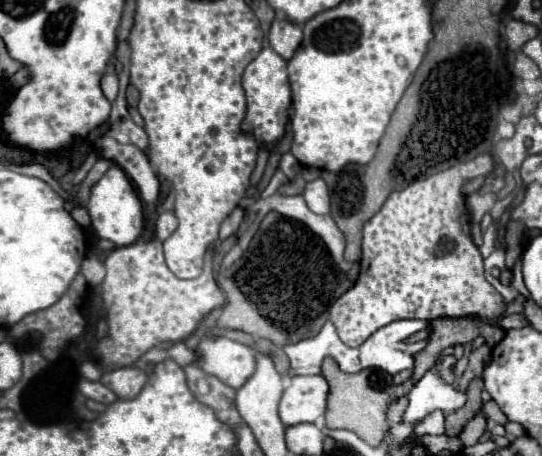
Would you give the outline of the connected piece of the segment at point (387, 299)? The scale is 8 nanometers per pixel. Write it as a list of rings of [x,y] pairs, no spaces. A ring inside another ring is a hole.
[[[478,155],[466,163],[458,163],[446,171],[440,171],[436,175],[430,175],[422,181],[414,181],[410,183],[406,189],[402,191],[392,191],[386,199],[386,203],[382,205],[382,209],[364,225],[364,241],[362,241],[362,269],[360,269],[360,275],[358,275],[358,281],[354,283],[352,289],[348,289],[342,297],[336,299],[336,303],[330,307],[330,319],[332,323],[336,325],[336,331],[340,335],[340,339],[348,345],[348,347],[358,347],[362,345],[376,329],[396,321],[396,319],[426,319],[426,321],[432,321],[432,319],[438,319],[438,317],[468,317],[468,315],[480,315],[482,319],[500,319],[506,311],[506,303],[502,301],[502,295],[486,281],[484,277],[484,259],[478,251],[478,247],[472,243],[472,237],[470,237],[470,217],[468,217],[468,211],[466,211],[466,205],[464,205],[464,199],[462,199],[462,183],[466,179],[472,179],[472,177],[484,177],[488,175],[490,171],[494,169],[492,165],[492,157],[490,155]]]

